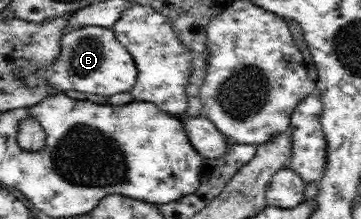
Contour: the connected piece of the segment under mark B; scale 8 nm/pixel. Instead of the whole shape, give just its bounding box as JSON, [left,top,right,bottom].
[39,26,137,96]

